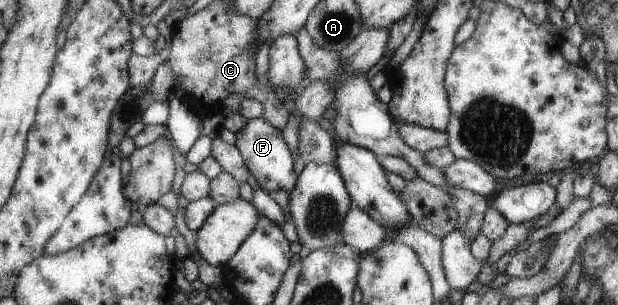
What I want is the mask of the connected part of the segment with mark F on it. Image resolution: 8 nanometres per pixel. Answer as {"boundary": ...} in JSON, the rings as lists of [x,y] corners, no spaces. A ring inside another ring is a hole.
{"boundary":[[[262,117],[249,120],[236,132],[234,146],[243,158],[246,170],[255,177],[259,187],[265,192],[285,191],[287,198],[296,185],[297,176],[293,172],[295,157],[284,142],[280,130],[265,122]]]}

